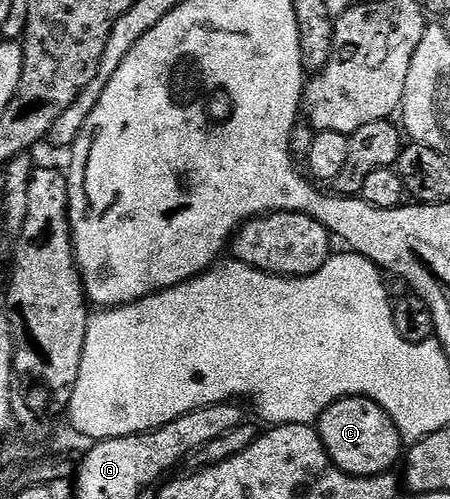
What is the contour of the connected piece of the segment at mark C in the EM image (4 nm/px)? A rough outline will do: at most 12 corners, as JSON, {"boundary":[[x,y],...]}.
{"boundary":[[343,398],[321,416],[339,470],[386,474],[402,458],[394,420],[374,400]]}

